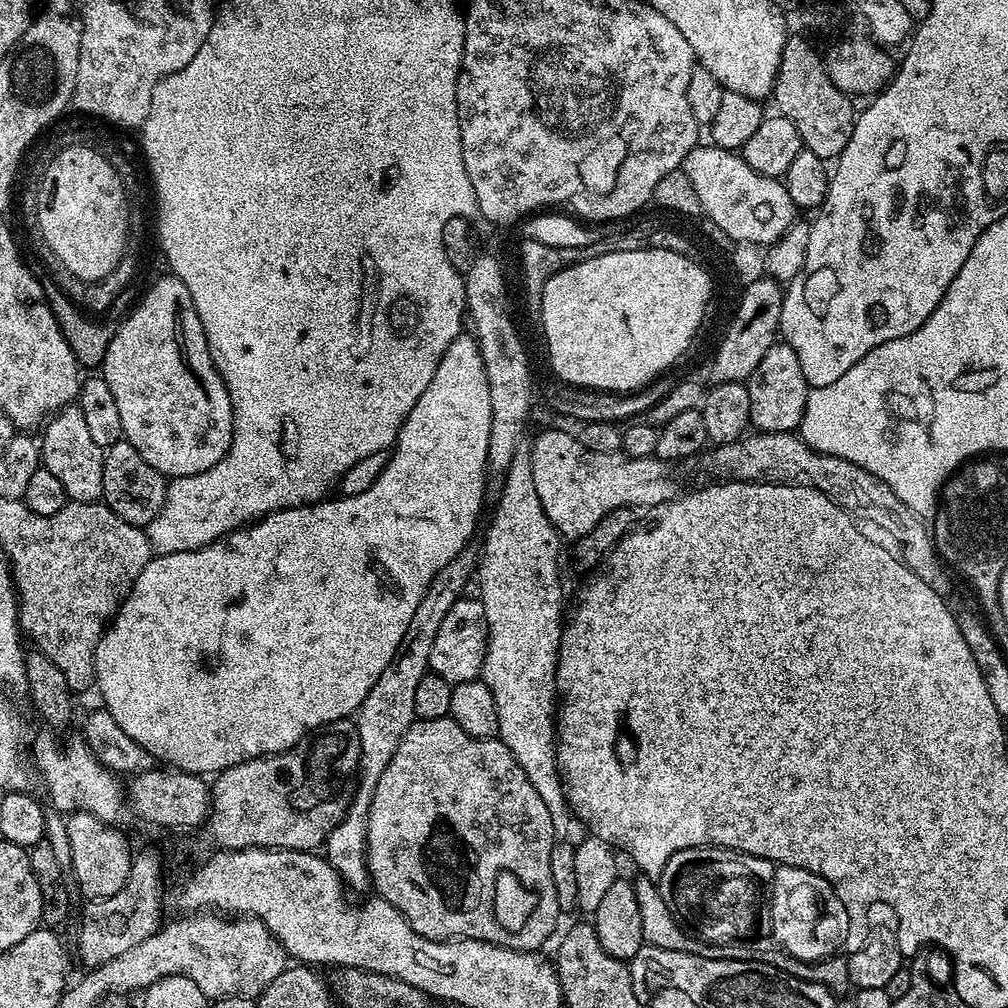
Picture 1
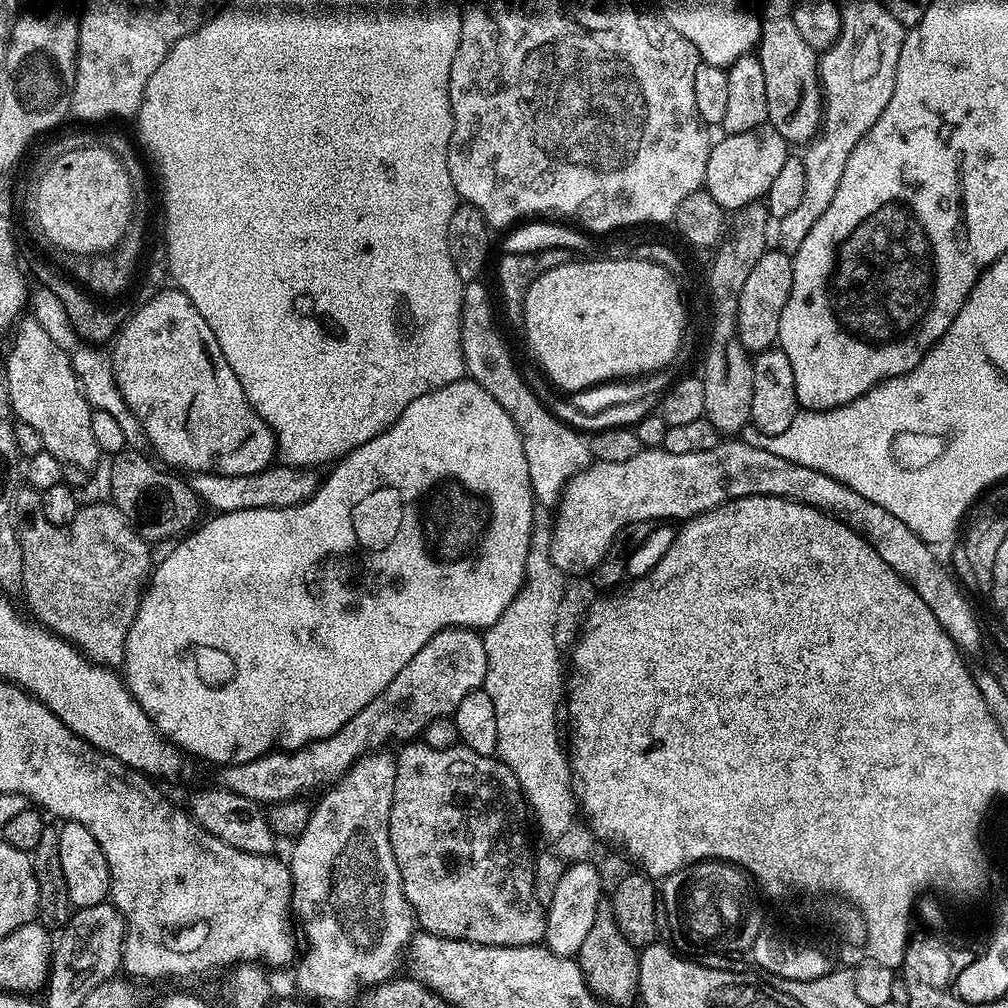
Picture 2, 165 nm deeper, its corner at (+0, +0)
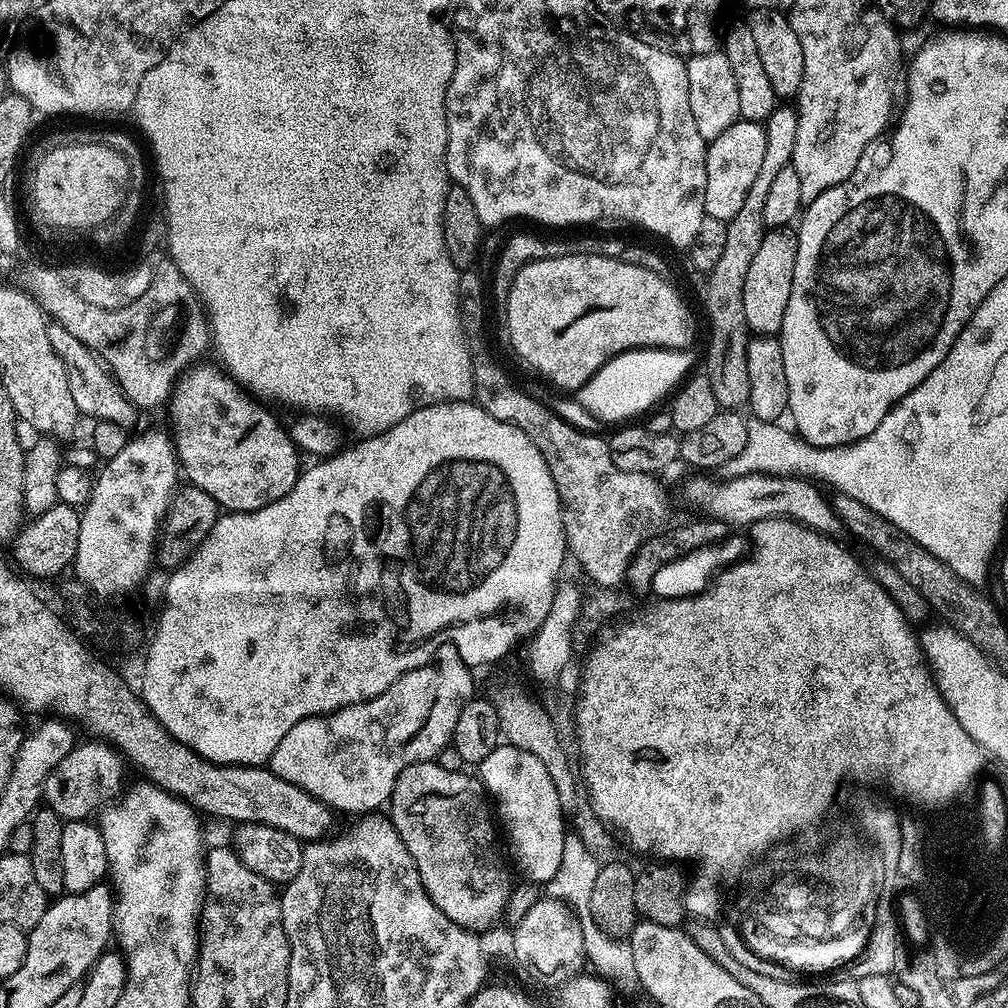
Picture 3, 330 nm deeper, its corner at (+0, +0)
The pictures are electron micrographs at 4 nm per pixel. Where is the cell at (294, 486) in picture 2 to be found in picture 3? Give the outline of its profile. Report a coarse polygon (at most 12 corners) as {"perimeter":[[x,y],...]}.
{"perimeter":[[58,323],[50,344],[83,417],[133,429],[139,409],[105,361]]}

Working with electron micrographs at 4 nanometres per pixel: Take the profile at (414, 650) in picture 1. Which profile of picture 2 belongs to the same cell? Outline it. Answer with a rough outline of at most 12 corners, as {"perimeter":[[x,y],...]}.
{"perimeter":[[368,753],[295,837],[301,997],[386,984],[418,925]]}

